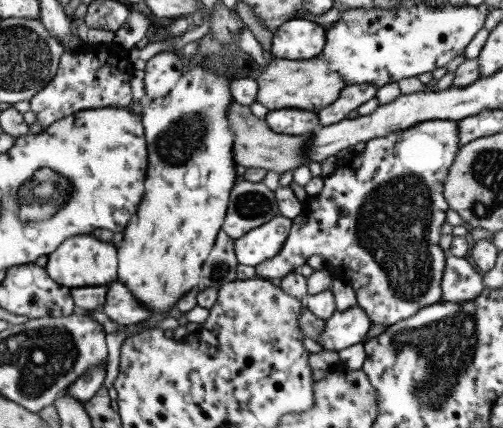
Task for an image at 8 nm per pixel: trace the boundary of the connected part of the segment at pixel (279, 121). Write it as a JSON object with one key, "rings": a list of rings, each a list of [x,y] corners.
{"rings":[[[300,108],[271,110],[265,119],[273,132],[282,135],[312,134],[320,127],[318,113]]]}

